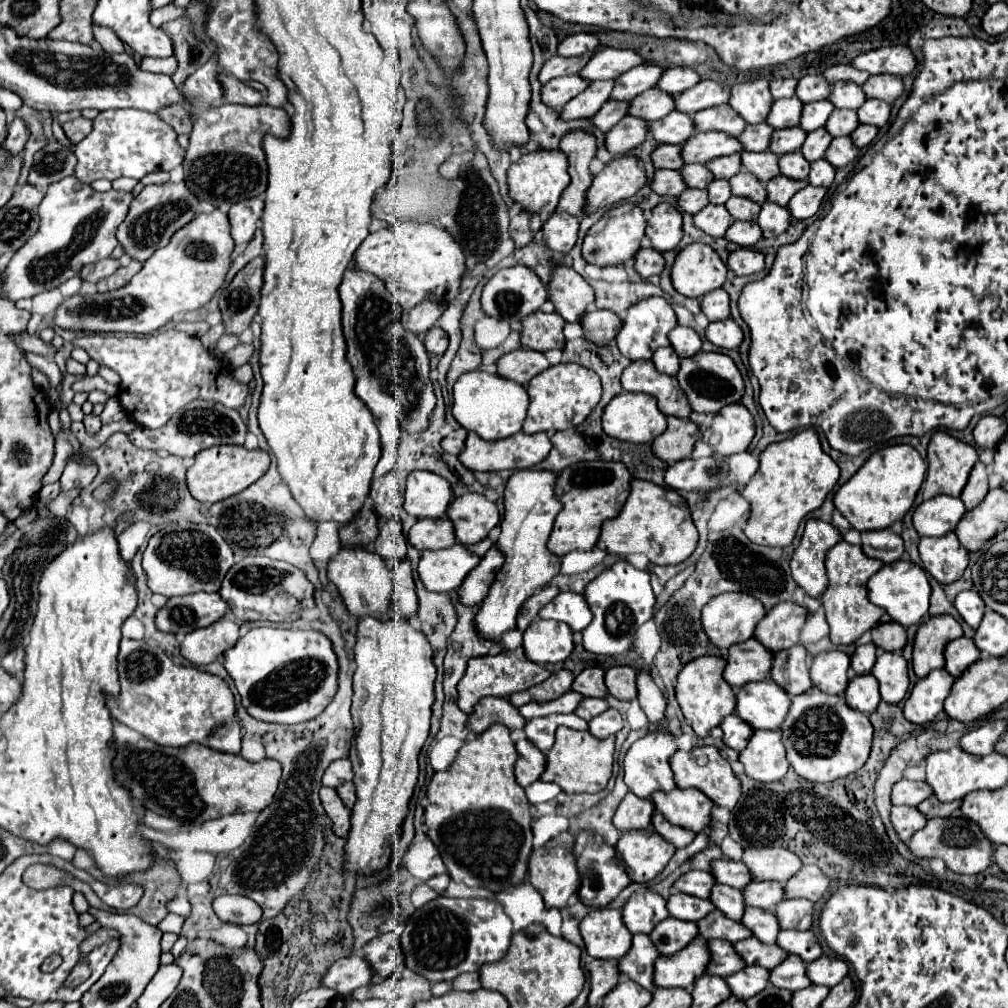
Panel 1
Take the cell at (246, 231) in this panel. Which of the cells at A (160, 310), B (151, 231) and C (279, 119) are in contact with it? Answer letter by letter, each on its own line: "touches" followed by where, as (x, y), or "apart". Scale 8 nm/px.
A: touches (230, 228)
B: apart
C: touches (245, 198)

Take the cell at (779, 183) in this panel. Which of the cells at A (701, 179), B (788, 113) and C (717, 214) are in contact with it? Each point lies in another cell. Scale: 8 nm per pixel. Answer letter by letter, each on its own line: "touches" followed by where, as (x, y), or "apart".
A: apart
B: apart
C: apart

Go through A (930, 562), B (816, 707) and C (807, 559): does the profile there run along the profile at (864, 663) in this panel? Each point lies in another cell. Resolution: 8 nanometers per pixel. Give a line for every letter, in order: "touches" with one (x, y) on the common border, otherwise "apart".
A: apart
B: apart
C: apart

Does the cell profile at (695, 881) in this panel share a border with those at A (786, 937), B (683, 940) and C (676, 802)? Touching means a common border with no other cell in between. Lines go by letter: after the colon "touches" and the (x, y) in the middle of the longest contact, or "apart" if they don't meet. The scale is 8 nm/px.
A: apart
B: apart
C: apart

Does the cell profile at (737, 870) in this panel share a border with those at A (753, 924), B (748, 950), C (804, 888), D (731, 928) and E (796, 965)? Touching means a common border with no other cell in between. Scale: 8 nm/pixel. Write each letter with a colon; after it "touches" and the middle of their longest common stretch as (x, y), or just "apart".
A: apart
B: apart
C: apart
D: apart
E: apart

